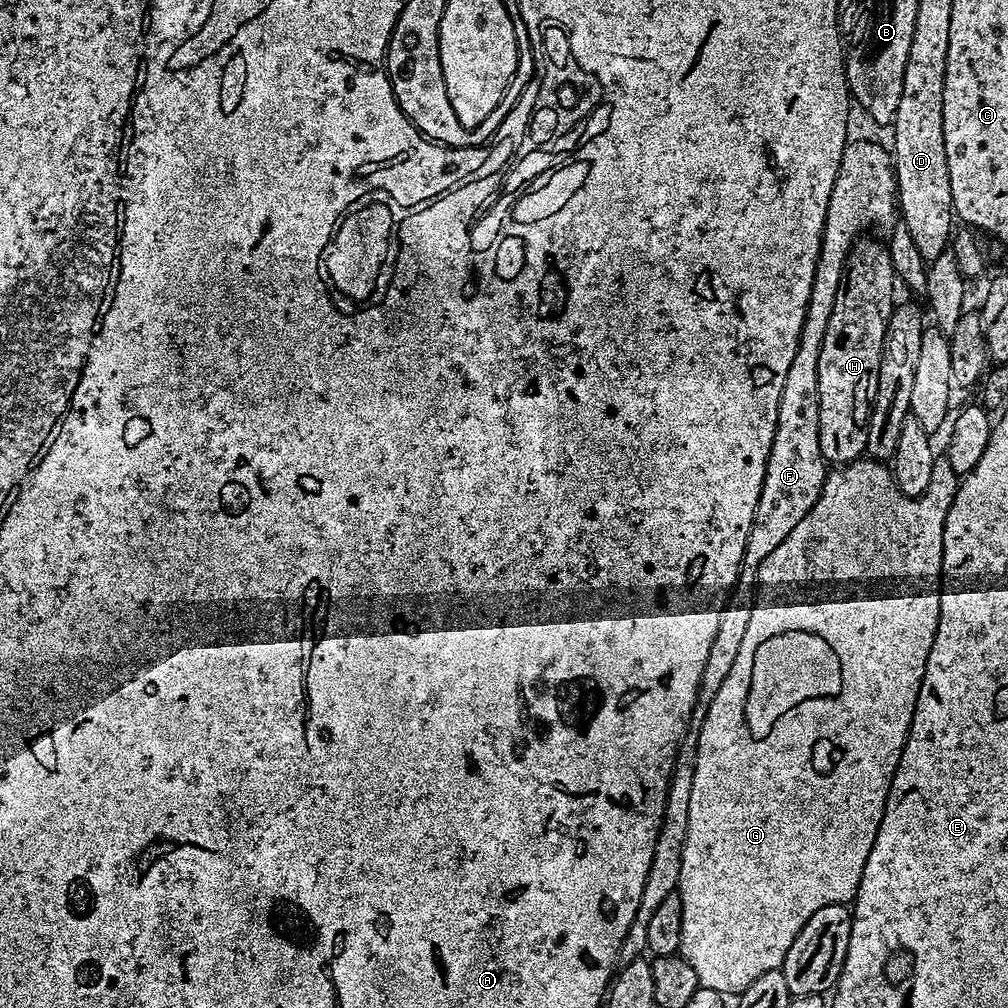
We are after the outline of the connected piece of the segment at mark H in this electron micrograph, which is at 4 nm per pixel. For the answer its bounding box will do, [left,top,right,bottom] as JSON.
[818,238,898,466]

